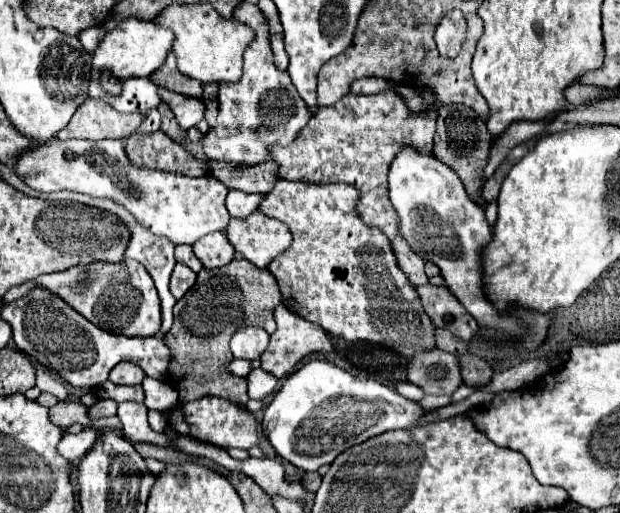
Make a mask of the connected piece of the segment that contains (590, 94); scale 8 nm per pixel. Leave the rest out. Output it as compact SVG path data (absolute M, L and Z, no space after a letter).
M574 83L572 87L566 89L566 101L572 103L572 107L576 107L576 105L584 105L584 103L592 103L602 91L604 91L604 89Z

